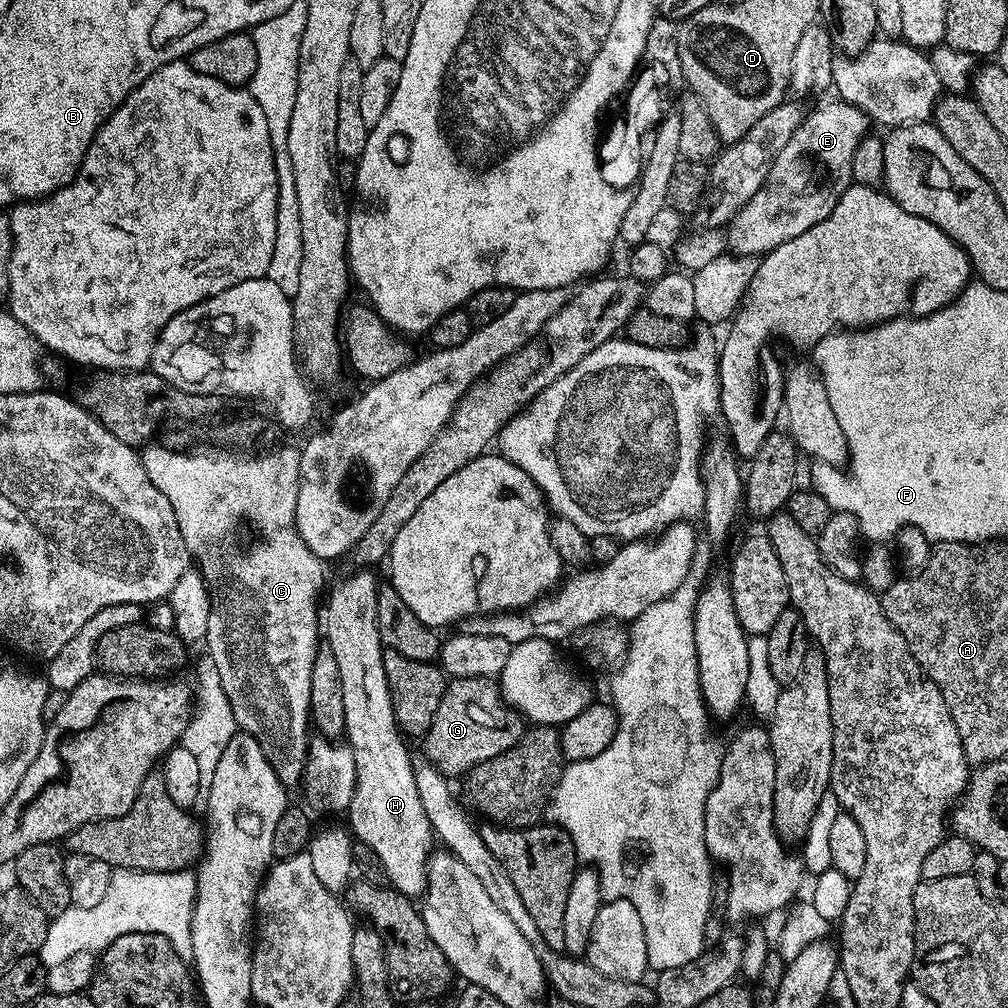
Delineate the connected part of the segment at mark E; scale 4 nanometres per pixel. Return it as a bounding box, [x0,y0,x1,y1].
[726,100,870,256]

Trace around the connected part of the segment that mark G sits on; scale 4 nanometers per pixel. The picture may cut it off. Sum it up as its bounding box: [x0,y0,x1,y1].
[422,678,526,778]

